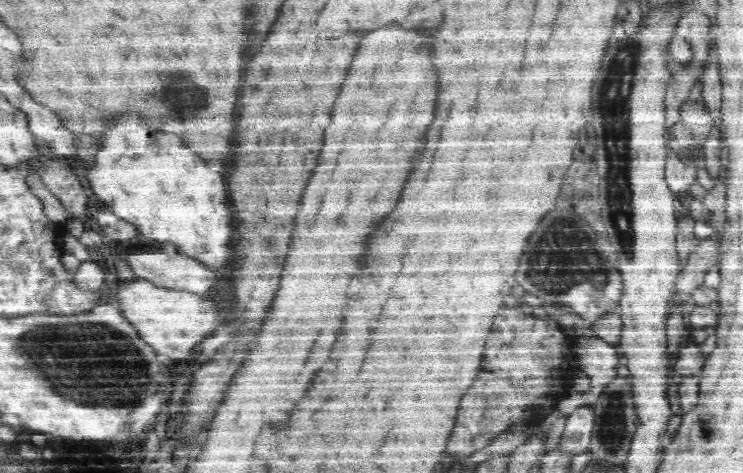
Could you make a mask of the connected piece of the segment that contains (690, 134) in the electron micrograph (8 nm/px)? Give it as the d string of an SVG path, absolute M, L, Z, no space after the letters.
M689 100L684 104L681 110L680 120L669 130L669 136L666 136L672 152L678 154L684 149L694 149L696 143L710 138L710 134L715 127L714 121L702 102L692 103Z

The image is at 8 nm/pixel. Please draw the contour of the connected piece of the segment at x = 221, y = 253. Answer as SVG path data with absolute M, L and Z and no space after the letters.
M122 120L102 137L104 148L92 160L89 183L114 214L138 226L142 234L174 242L180 252L222 272L234 258L234 210L222 174L210 168L176 134L144 130L138 120Z

